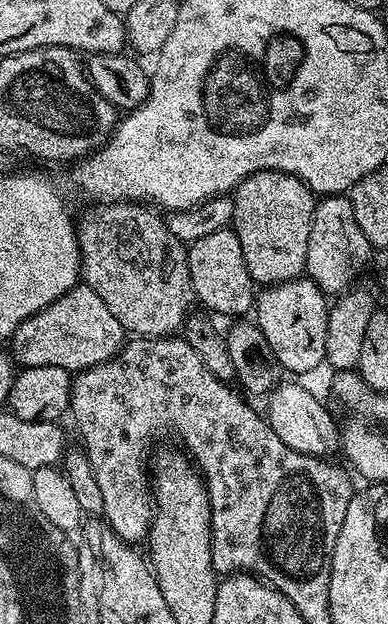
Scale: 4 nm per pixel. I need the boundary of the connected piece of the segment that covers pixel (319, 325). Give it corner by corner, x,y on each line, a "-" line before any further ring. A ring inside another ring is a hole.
309,278
263,287
256,296
256,325
268,342
273,359
290,372
310,372
325,361
327,297

